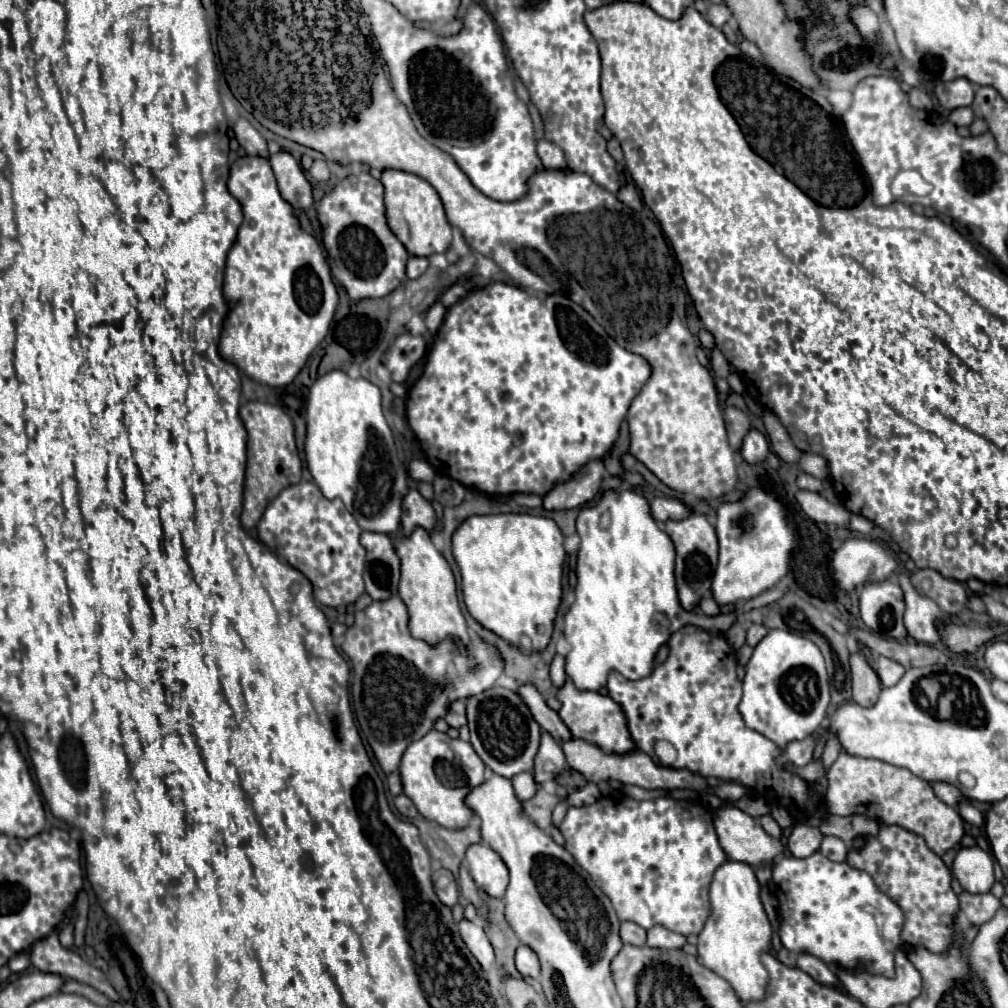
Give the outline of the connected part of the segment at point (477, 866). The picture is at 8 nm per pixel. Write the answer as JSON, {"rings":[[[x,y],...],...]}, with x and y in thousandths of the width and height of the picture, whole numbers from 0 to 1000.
{"rings":[[[467,838],[461,852],[465,858],[465,866],[475,882],[479,882],[485,890],[501,888],[501,882],[505,878],[505,862],[485,838]]]}

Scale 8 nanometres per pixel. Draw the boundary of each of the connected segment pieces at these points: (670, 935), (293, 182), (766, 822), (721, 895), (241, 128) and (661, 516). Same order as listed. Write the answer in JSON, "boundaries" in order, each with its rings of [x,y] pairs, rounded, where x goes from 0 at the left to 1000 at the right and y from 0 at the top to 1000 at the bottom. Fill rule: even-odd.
{"boundaries":[[[[650,918],[642,924],[642,938],[650,941],[676,941],[680,938],[680,928],[674,928],[664,922],[658,922],[656,918]]],[[[277,150],[269,154],[267,160],[275,176],[281,197],[287,199],[295,207],[307,207],[311,203],[311,193],[309,193],[309,184],[301,174],[299,164],[285,150]]],[[[765,809],[753,811],[753,816],[755,816],[755,820],[757,820],[765,830],[775,830],[775,822],[773,822],[773,818],[769,816],[769,813],[767,813]]],[[[731,854],[717,856],[707,868],[703,890],[705,908],[693,926],[693,953],[723,973],[737,995],[759,991],[763,967],[755,955],[755,947],[765,939],[767,922],[753,892],[753,876],[747,860]]],[[[237,116],[233,120],[231,130],[233,130],[233,138],[245,150],[245,154],[261,154],[261,156],[267,156],[263,138],[255,132],[255,128],[251,128],[251,124],[245,118]]],[[[660,493],[646,495],[644,497],[644,505],[646,505],[646,513],[652,519],[660,519],[662,515],[678,515],[686,507],[676,497],[672,497],[672,495],[660,495]]]]}

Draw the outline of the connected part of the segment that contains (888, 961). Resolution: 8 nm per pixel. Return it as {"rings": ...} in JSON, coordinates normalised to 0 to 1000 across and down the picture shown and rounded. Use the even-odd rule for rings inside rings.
{"rings":[[[807,846],[801,852],[791,852],[785,848],[775,850],[775,856],[771,854],[769,866],[767,866],[767,878],[769,878],[769,888],[773,894],[773,908],[775,908],[775,920],[773,920],[773,932],[781,943],[787,943],[791,947],[803,945],[822,959],[832,957],[836,963],[848,965],[850,961],[856,961],[864,967],[876,967],[876,969],[886,969],[888,967],[888,943],[896,939],[894,936],[894,922],[898,916],[894,900],[880,890],[872,880],[868,878],[866,870],[854,862],[844,860],[842,856],[826,856],[822,854],[816,846]],[[854,898],[866,898],[868,902],[876,904],[880,908],[880,914],[874,924],[868,926],[856,926],[856,904],[852,902]]]}

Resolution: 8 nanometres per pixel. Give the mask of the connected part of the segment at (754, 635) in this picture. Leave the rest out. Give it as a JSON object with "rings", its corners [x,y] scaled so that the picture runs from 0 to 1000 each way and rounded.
{"rings":[[[745,620],[745,622],[741,624],[741,638],[743,638],[745,642],[749,642],[759,630],[761,630],[761,624],[759,624],[757,620]]]}

